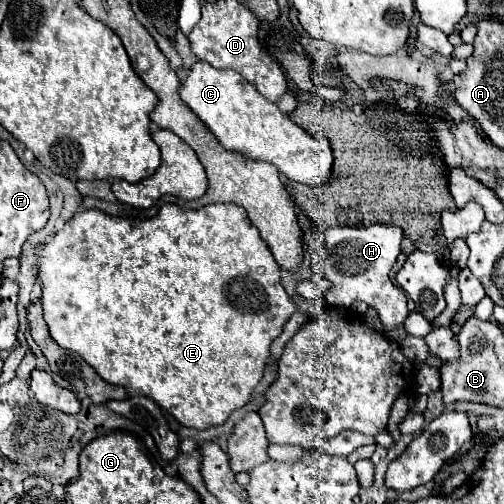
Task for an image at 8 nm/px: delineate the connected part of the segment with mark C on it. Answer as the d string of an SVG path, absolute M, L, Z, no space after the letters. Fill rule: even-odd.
M196 61L180 85L180 97L212 129L224 149L236 151L246 159L268 161L288 179L298 183L324 185L330 179L330 141L326 137L314 139L310 133L290 121L288 115L282 115L276 103L270 103L264 95L258 95L258 91L232 69L216 69L206 61Z

